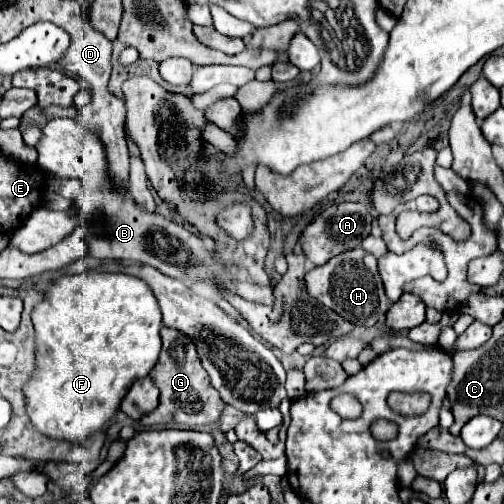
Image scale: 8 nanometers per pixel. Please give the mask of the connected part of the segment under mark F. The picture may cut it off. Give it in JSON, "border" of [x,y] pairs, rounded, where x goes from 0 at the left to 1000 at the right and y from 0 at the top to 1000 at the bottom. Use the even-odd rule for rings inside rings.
{"border":[[[167,538],[159,546],[119,546],[91,565],[87,597],[63,617],[71,657],[71,736],[48,764],[56,827],[71,851],[107,871],[171,875],[214,831],[226,827],[242,788],[270,752],[298,740],[317,700],[321,621],[313,593],[286,554],[254,542]]]}

